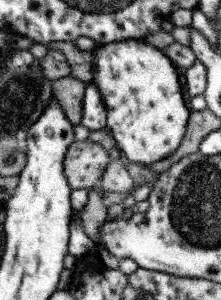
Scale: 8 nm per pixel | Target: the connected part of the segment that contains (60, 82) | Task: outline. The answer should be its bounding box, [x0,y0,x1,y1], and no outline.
[52,75,88,126]

